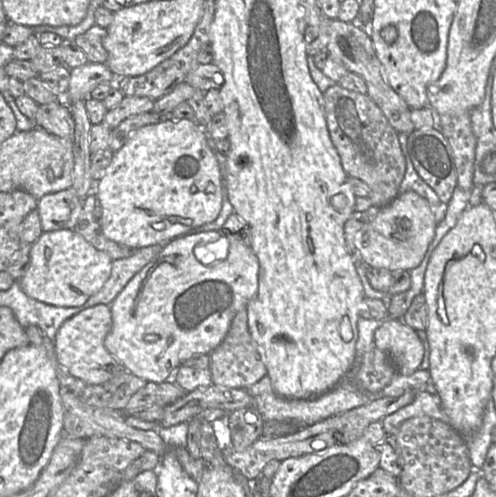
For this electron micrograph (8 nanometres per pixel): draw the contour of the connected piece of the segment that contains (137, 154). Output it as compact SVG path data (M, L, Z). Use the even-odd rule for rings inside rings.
M163 119L154 124L148 124L140 127L133 132L127 142L114 153L112 160L106 168L104 176L95 182L96 196L102 207L102 218L98 221L103 231L103 234L110 240L119 244L124 244L131 249L140 249L152 245L156 245L165 241L171 241L177 237L191 235L195 228L213 222L219 215L222 208L222 187L221 187L221 173L219 164L214 153L211 151L207 143L205 128L199 125L195 119Z

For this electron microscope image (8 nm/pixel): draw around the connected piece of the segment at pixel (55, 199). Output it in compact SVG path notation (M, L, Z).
M70 187L44 195L37 200L36 209L43 232L73 229L83 209L83 200Z

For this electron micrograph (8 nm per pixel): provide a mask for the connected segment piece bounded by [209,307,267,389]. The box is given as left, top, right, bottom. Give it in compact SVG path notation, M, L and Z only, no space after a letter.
M246 307L235 315L226 337L209 355L209 369L212 374L212 384L217 386L246 389L267 375L266 366L263 363L257 345L249 332Z

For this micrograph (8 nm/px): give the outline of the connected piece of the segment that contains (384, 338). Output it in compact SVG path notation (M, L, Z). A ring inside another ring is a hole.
M390 319L374 332L374 346L385 352L397 374L413 374L422 362L424 347L416 331L402 319Z

